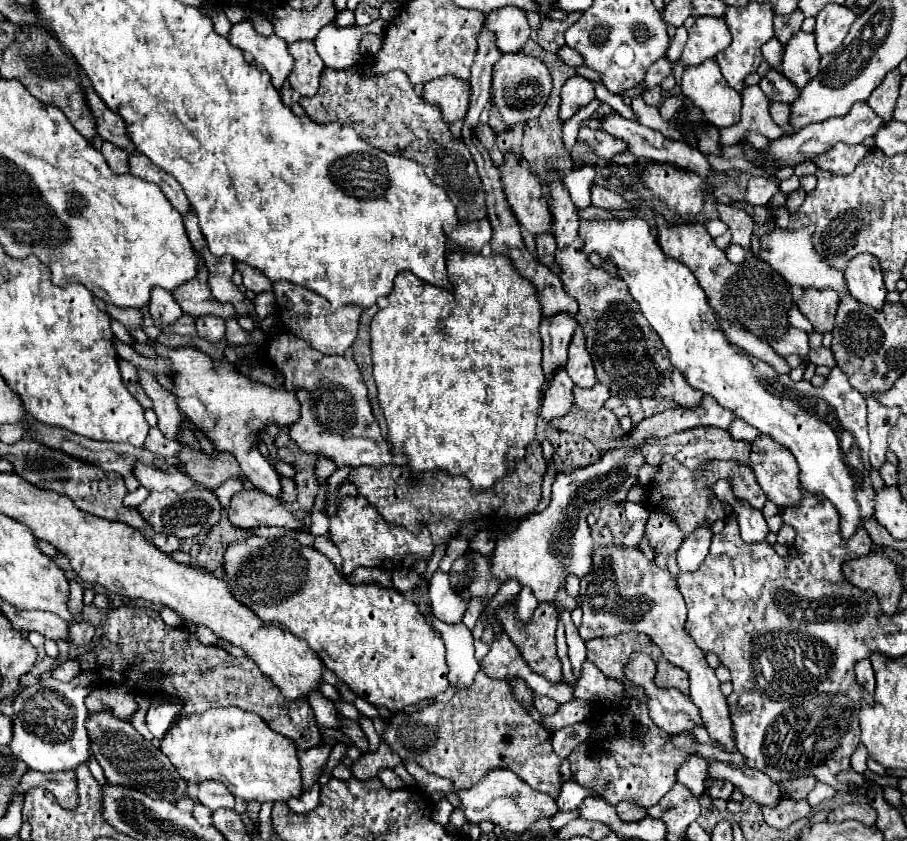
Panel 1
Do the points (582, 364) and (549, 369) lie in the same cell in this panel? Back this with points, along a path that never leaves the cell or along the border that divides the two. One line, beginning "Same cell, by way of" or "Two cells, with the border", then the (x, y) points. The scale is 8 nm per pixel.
Two cells, with the border (565, 367), (568, 359), (569, 345), (572, 341), (572, 336), (574, 335), (575, 329), (579, 325)

